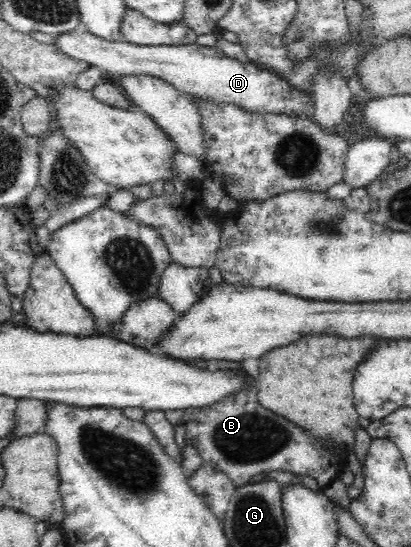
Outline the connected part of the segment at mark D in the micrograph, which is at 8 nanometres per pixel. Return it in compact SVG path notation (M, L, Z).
M76 31L59 33L56 36L54 46L64 52L67 56L70 56L73 60L81 60L90 64L90 66L98 66L101 70L108 70L113 78L119 78L119 76L156 76L169 84L172 84L178 91L186 93L190 97L200 98L201 100L208 100L209 102L216 102L217 104L236 104L239 108L244 108L247 112L259 112L259 113L273 113L273 114L285 114L285 115L295 115L295 116L308 116L311 117L314 110L314 100L312 99L312 95L308 94L308 92L299 92L297 90L293 90L288 83L288 79L286 75L279 75L275 72L271 72L265 68L259 68L257 65L252 62L243 63L237 61L237 59L233 59L231 57L227 57L223 52L216 51L214 47L201 46L196 42L193 44L186 45L177 45L177 46L139 46L137 44L131 44L129 42L123 42L122 40L119 42L115 42L114 40L103 40L98 36L95 36L91 33L82 33L79 34Z

